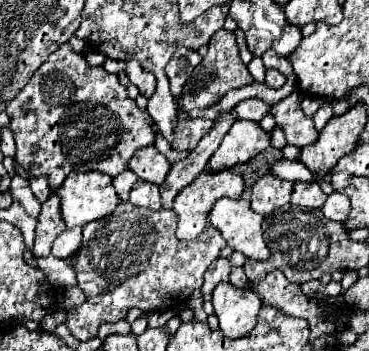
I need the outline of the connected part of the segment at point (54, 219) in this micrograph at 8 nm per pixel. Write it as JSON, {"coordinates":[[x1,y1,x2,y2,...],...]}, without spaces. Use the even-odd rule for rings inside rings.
{"coordinates":[[52,193,44,203,42,211,38,215,38,225,36,225,36,239,32,253,34,257,48,257,52,241,66,229,62,217,60,217,60,199]]}

